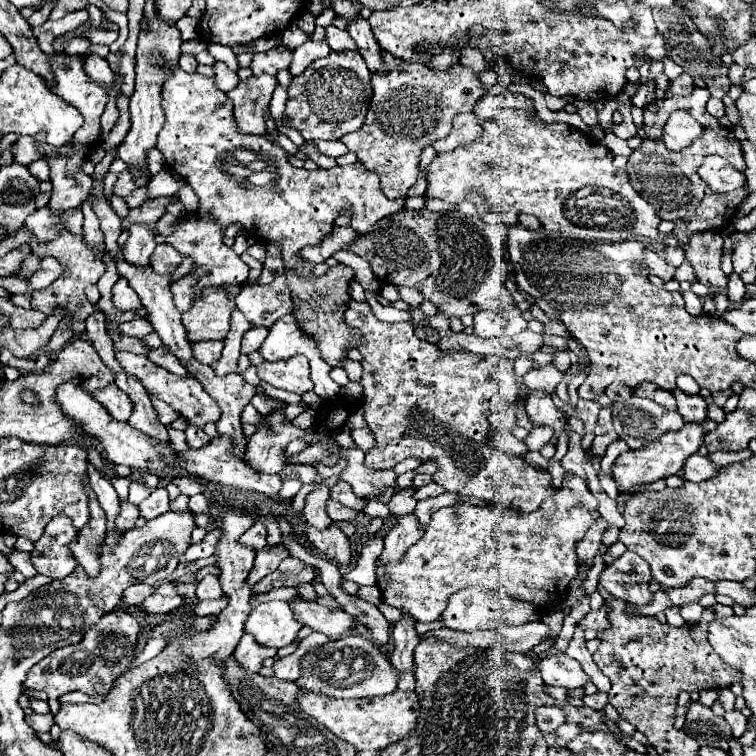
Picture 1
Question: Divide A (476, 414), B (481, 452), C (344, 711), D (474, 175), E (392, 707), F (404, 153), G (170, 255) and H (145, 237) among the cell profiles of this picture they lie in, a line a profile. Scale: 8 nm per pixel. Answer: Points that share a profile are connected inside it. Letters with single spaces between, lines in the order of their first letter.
A B
C E
D
F
G
H

